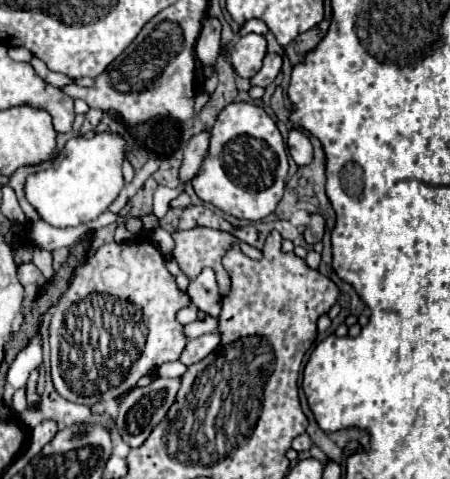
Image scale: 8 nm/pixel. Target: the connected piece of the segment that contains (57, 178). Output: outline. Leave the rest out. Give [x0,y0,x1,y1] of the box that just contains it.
[27,131,129,227]

